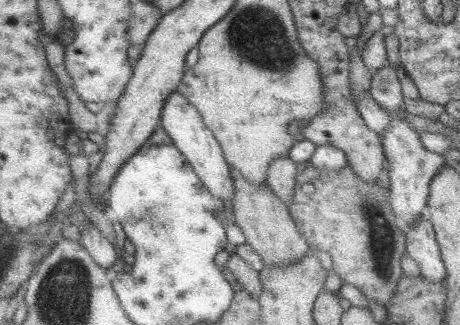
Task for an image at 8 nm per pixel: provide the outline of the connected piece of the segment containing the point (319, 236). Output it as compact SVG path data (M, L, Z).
M308 160L297 163L297 178L293 190L294 199L288 209L309 249L319 249L329 253L333 259L333 270L344 282L361 289L373 303L380 303L383 306L389 304L396 293L397 281L404 275L401 259L407 253L404 233L408 227L390 209L389 189L384 188L380 180L378 182L362 180L349 161L339 172L331 174L315 168Z

